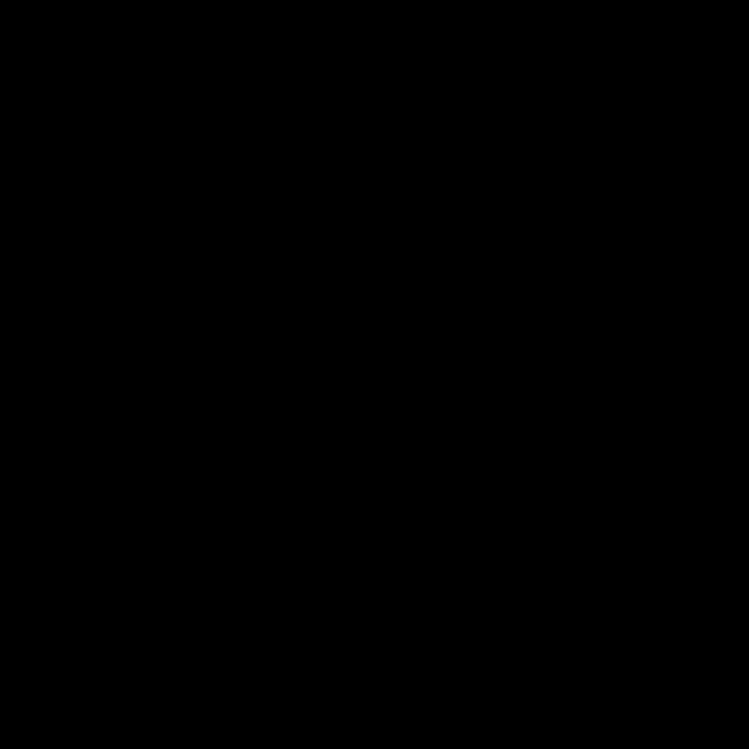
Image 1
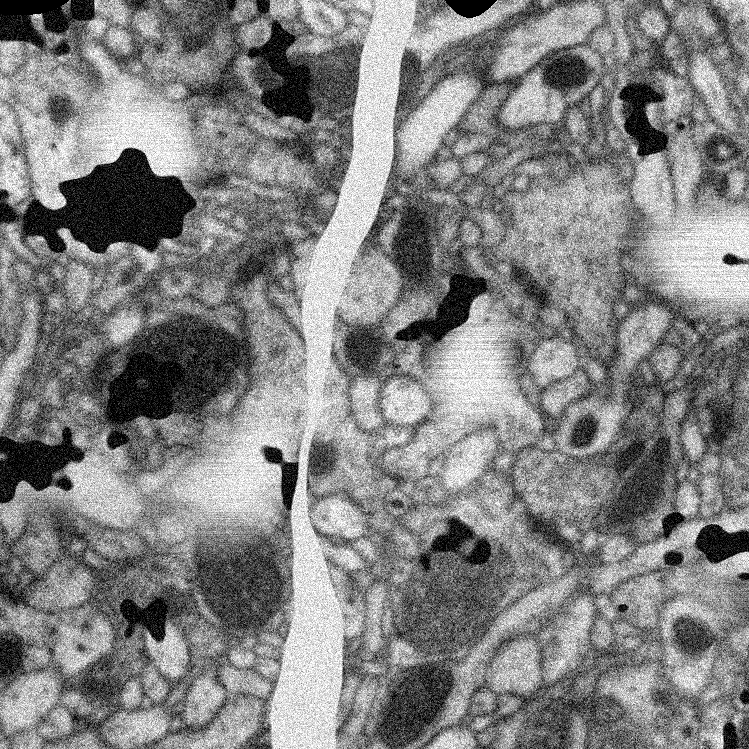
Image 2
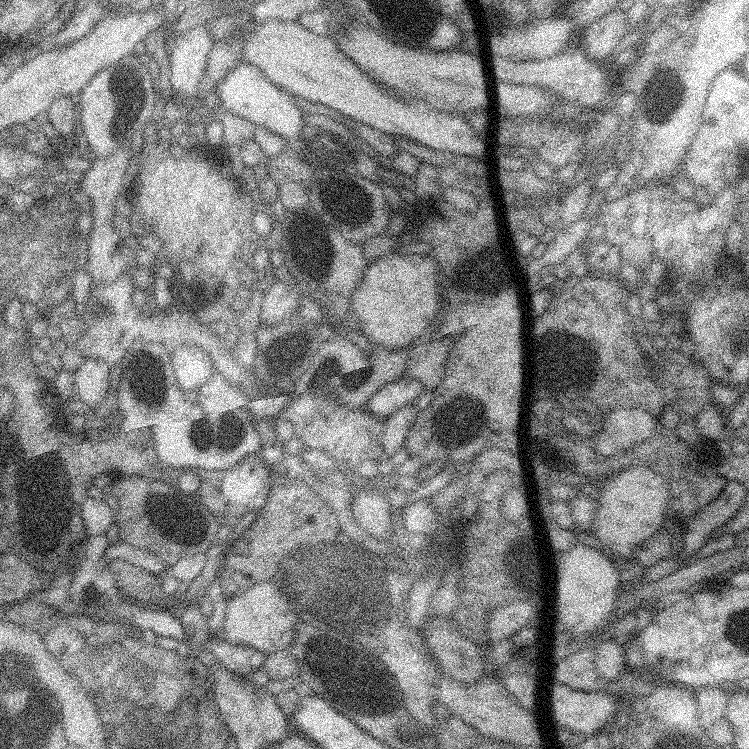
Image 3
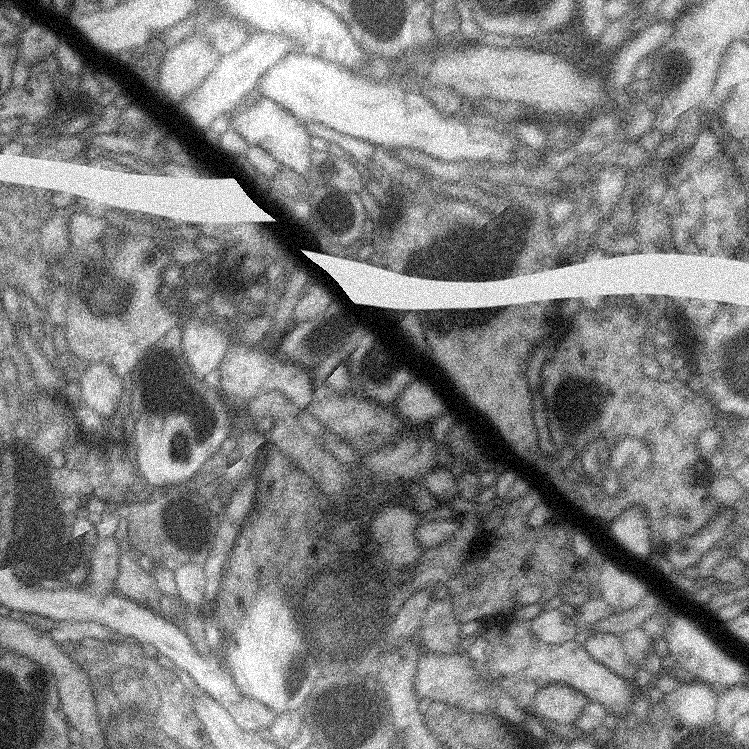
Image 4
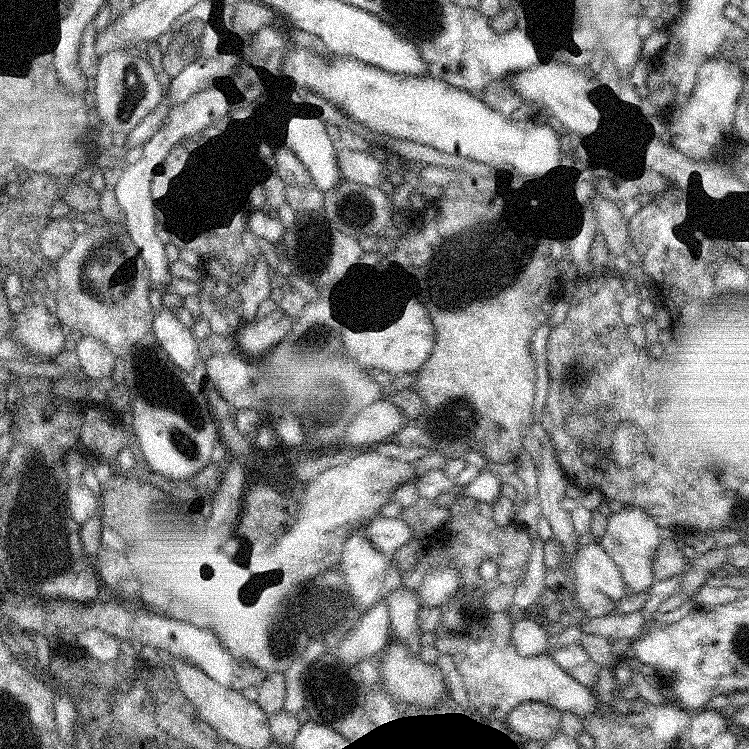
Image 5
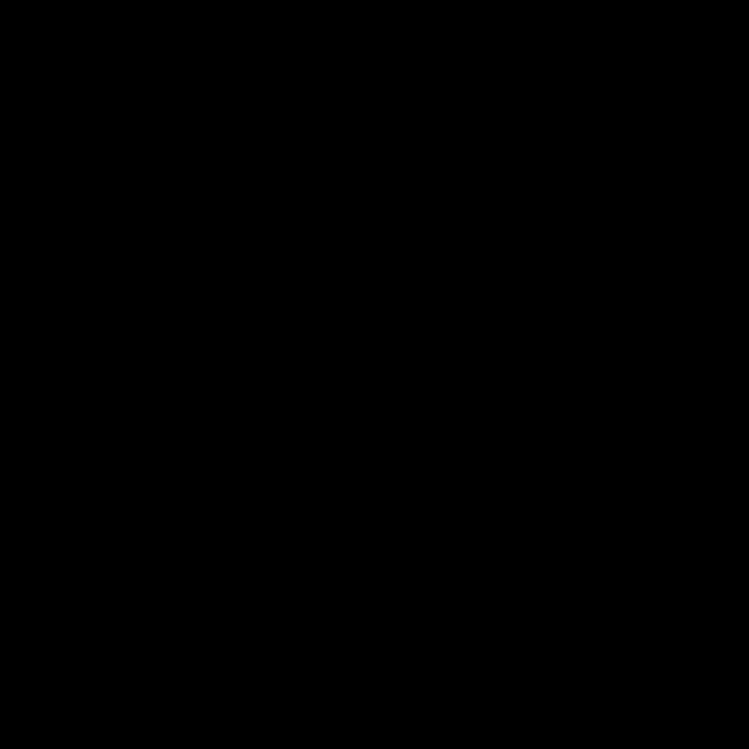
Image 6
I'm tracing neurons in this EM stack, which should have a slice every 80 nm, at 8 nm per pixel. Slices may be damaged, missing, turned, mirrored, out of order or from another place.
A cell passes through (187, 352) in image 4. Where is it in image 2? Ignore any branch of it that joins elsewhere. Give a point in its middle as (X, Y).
(554, 360)

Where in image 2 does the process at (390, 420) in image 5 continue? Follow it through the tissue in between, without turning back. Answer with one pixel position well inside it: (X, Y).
(403, 402)

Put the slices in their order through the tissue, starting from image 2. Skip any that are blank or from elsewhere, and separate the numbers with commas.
2, 3, 4, 5

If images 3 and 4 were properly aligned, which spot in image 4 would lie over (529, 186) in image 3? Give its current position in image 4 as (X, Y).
(523, 172)

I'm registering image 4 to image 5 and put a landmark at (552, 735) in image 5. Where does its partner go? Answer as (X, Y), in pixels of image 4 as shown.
(579, 720)

